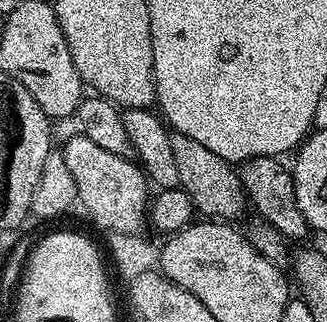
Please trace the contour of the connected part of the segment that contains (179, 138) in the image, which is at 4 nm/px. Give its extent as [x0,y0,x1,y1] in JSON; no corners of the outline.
[171,131,247,220]

